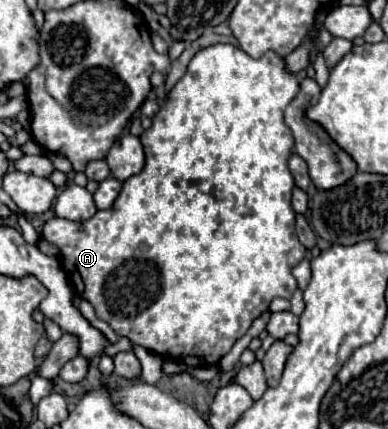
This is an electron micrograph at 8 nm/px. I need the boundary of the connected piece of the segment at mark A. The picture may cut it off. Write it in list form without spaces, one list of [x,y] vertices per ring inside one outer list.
[[[216,43],[204,47],[202,51],[198,51],[198,55],[194,55],[190,67],[186,69],[186,75],[172,87],[172,91],[166,97],[166,103],[152,117],[152,127],[140,135],[146,153],[146,165],[138,175],[132,175],[124,181],[122,191],[114,201],[114,205],[106,211],[98,211],[92,219],[86,221],[68,221],[62,217],[52,217],[50,221],[46,221],[42,237],[60,249],[60,259],[66,277],[74,285],[76,293],[94,305],[96,315],[102,321],[106,321],[116,335],[128,337],[132,343],[142,345],[148,351],[158,353],[162,357],[174,361],[180,359],[190,367],[218,365],[218,361],[232,349],[232,345],[248,331],[252,321],[268,309],[272,299],[292,297],[296,289],[296,279],[292,277],[292,269],[304,259],[306,249],[298,241],[294,231],[296,213],[290,203],[294,177],[288,169],[288,157],[294,151],[294,137],[284,123],[284,109],[296,97],[298,89],[300,83],[296,75],[286,69],[284,57],[274,51],[266,51],[260,59],[252,59],[248,53],[230,43]]]

